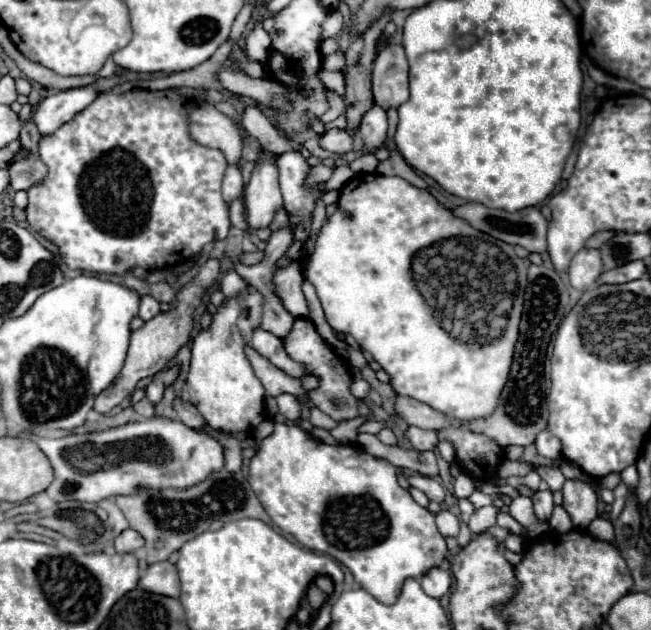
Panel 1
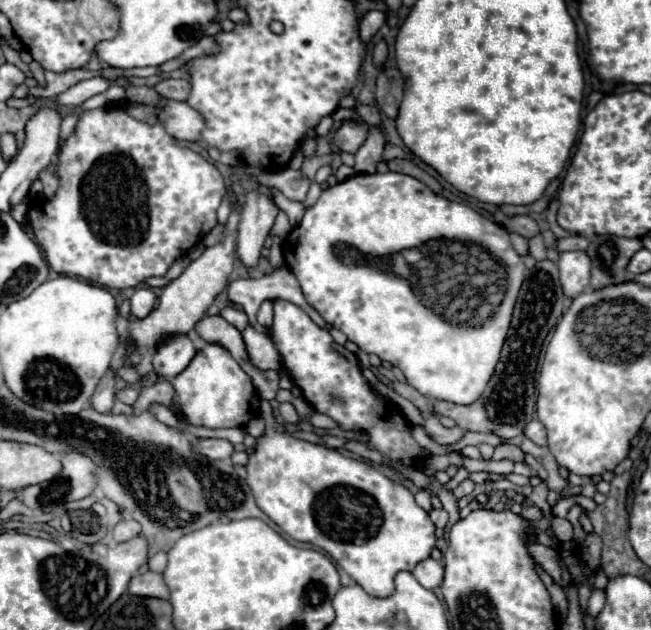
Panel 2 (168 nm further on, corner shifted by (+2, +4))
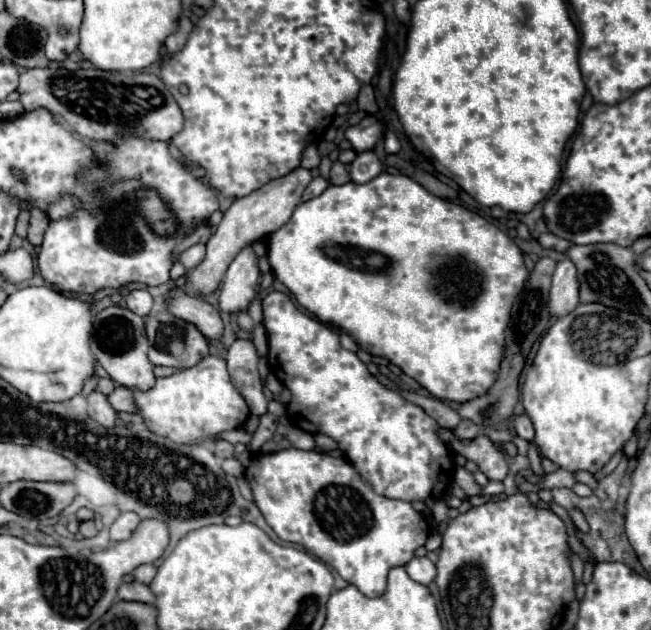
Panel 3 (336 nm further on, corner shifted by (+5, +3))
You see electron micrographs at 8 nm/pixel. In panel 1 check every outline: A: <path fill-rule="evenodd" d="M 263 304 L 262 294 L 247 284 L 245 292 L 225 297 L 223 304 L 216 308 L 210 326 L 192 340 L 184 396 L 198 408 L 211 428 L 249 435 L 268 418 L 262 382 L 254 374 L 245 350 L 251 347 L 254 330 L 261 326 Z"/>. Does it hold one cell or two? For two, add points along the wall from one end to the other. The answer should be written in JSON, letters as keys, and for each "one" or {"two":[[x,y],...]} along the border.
{"A":"one"}

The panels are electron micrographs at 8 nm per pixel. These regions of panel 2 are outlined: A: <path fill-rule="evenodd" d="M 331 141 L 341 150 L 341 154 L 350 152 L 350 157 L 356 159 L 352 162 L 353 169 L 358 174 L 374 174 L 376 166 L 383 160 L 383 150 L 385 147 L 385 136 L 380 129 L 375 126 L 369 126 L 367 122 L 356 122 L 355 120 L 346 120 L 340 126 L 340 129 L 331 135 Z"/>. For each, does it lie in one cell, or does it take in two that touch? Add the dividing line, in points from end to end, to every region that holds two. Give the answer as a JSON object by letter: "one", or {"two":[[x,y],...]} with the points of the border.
{"A":{"two":[[371,126],[363,143],[353,156]]}}

